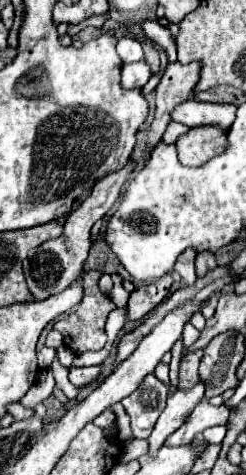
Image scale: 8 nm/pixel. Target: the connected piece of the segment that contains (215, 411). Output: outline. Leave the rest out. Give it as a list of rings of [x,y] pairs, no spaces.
[[[203,399],[187,417],[187,421],[169,436],[169,441],[164,445],[169,447],[180,446],[181,443],[191,443],[197,433],[203,433],[207,427],[213,425],[225,425],[229,417],[229,409],[225,405],[211,405],[207,399]]]

